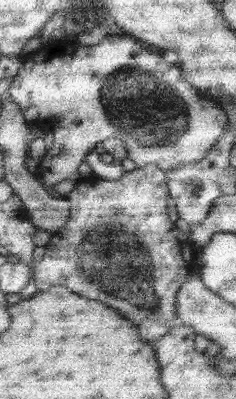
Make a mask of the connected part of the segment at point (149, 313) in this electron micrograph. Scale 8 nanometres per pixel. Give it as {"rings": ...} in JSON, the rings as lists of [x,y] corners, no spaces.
{"rings":[[[147,165],[125,172],[119,180],[78,180],[65,198],[70,205],[70,218],[64,228],[51,237],[45,246],[43,260],[35,265],[36,290],[64,286],[83,298],[105,302],[137,327],[140,340],[154,347],[164,334],[178,324],[175,314],[177,293],[191,274],[191,266],[197,255],[190,238],[179,230],[175,222],[171,222],[167,213],[169,194],[165,171],[155,165]]]}

